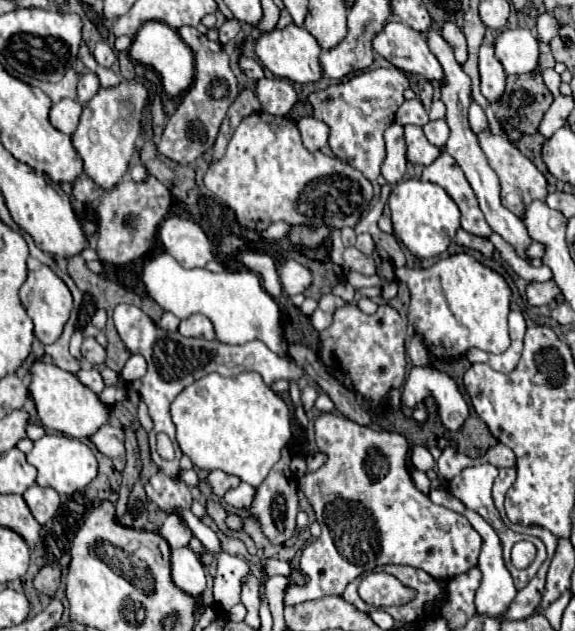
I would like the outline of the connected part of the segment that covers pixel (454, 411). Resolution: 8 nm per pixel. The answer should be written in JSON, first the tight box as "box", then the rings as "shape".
{"box":[401,365,469,431],"shape":[[[431,365],[413,367],[409,373],[409,379],[403,385],[403,395],[401,395],[403,403],[415,409],[415,405],[421,403],[427,395],[431,395],[437,401],[443,425],[451,431],[457,431],[467,419],[469,409],[455,381],[449,375],[433,369]]]}

